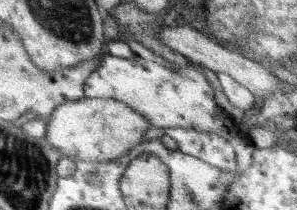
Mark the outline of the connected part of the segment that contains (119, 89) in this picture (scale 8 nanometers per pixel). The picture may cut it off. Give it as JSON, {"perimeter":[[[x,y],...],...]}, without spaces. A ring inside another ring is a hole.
{"perimeter":[[[134,54],[131,58],[102,55],[102,63],[91,73],[85,81],[84,96],[87,98],[114,98],[128,104],[133,110],[140,112],[155,127],[185,127],[194,128],[201,132],[215,133],[226,138],[234,147],[236,154],[236,172],[244,172],[252,163],[254,146],[248,134],[241,131],[239,124],[223,114],[214,99],[214,89],[208,82],[202,69],[193,63],[187,66],[178,66],[178,71],[171,71],[159,63],[142,59]]]}

